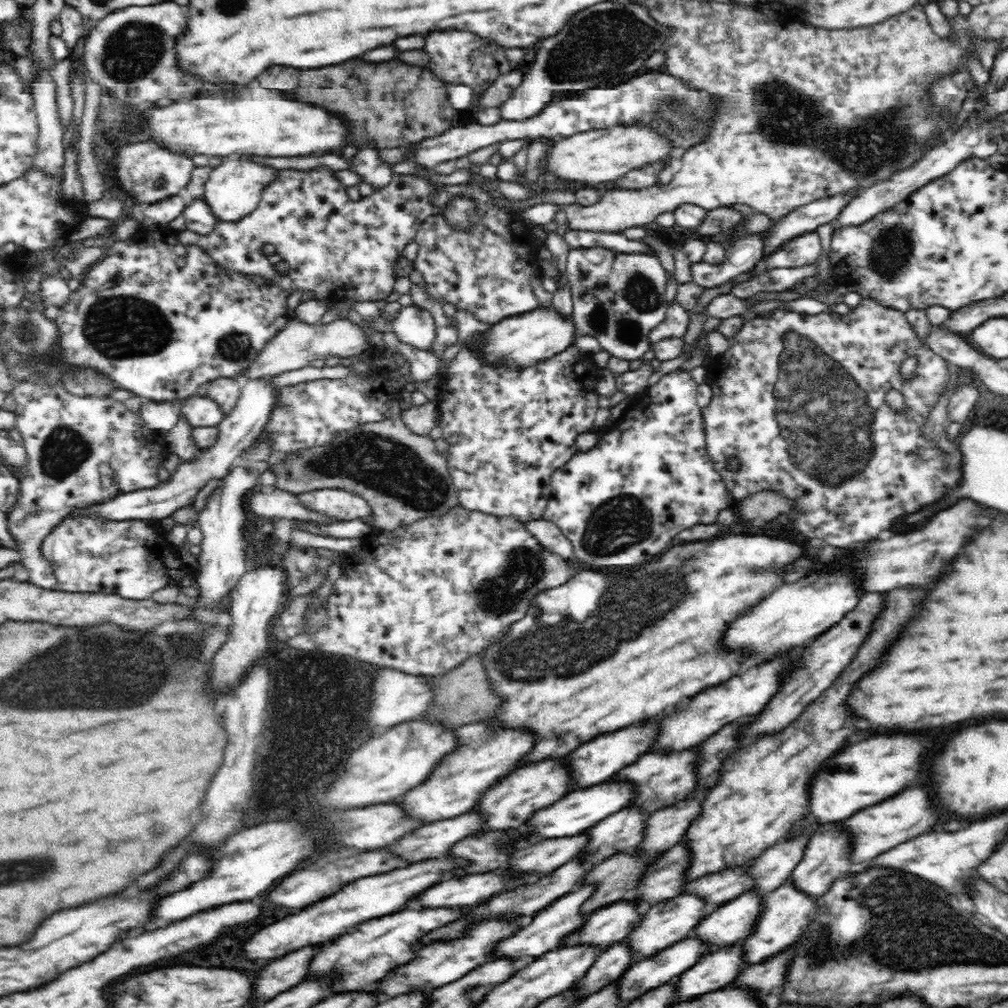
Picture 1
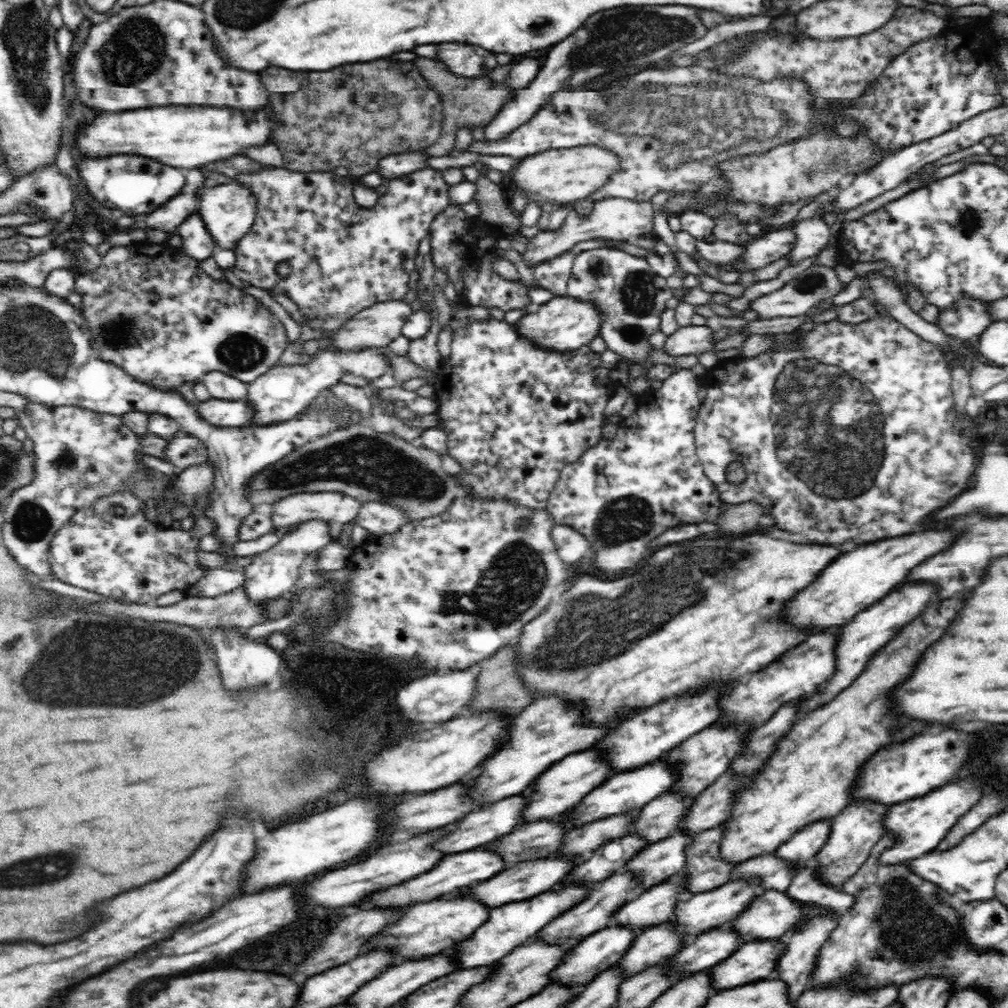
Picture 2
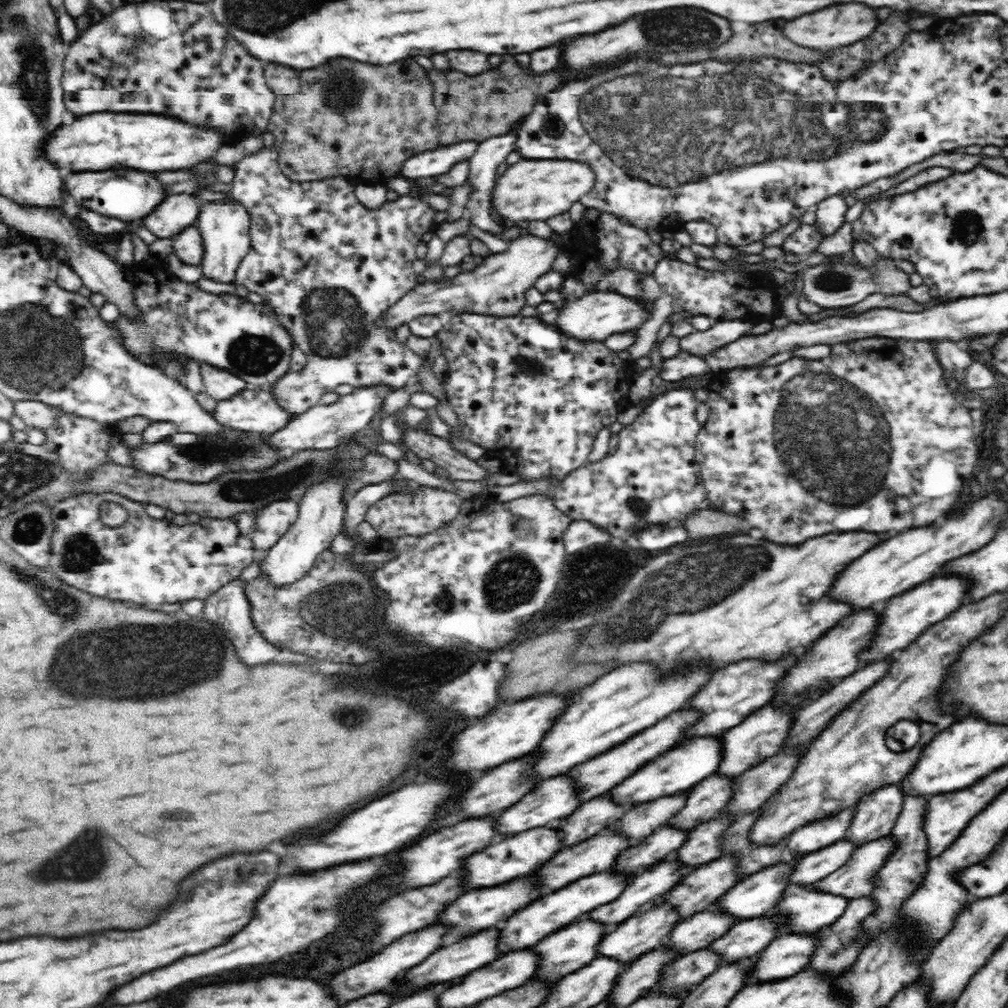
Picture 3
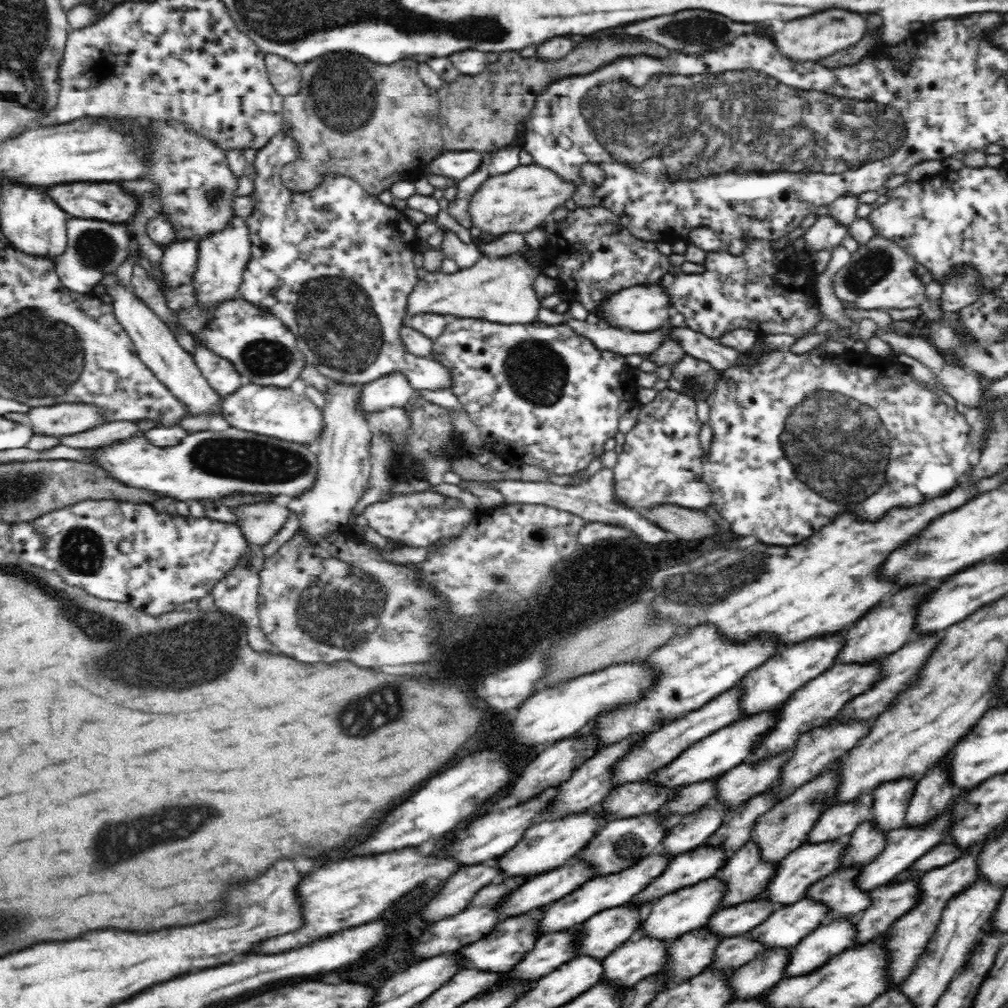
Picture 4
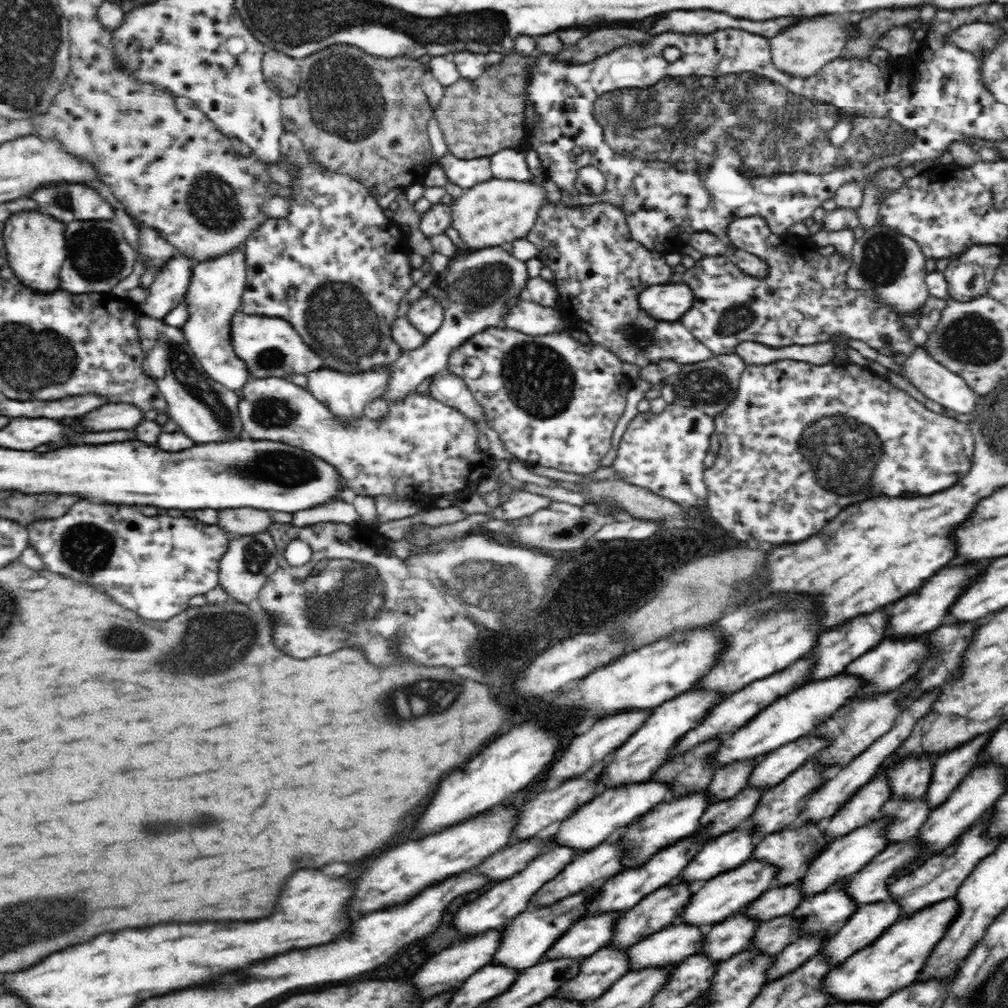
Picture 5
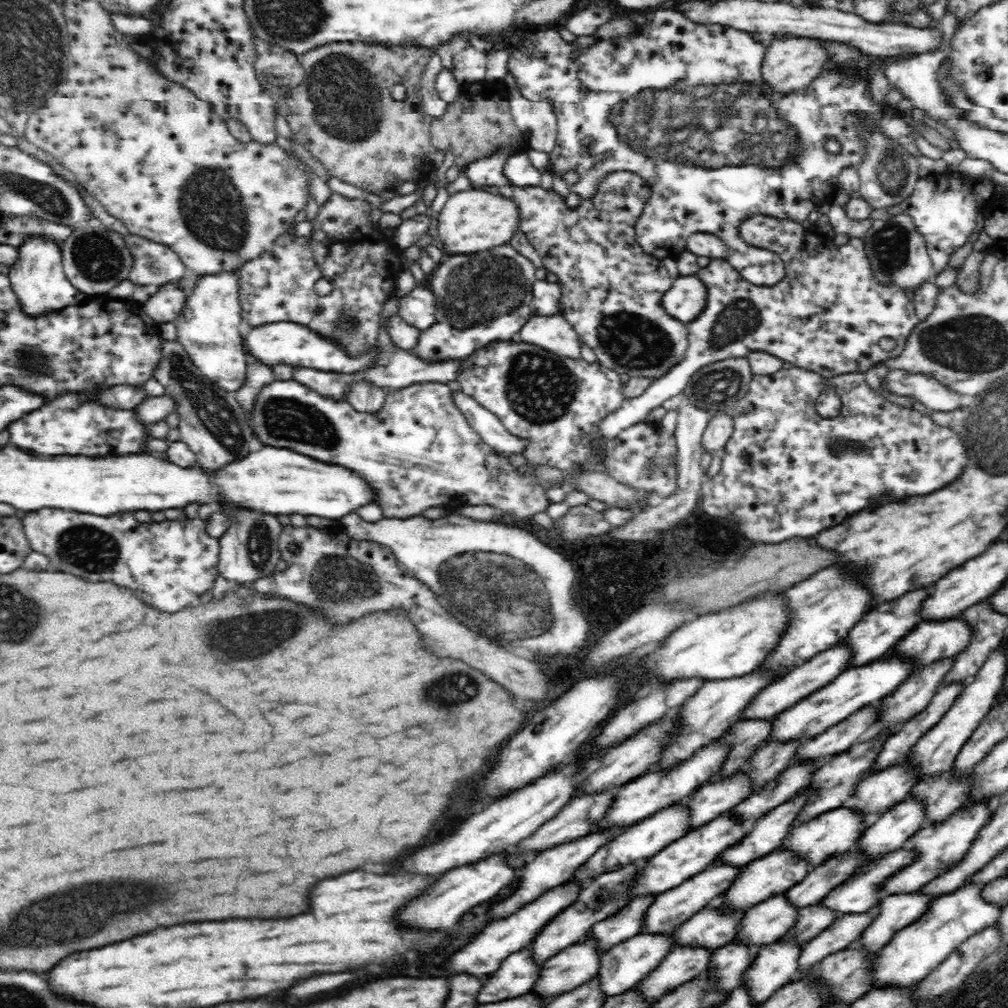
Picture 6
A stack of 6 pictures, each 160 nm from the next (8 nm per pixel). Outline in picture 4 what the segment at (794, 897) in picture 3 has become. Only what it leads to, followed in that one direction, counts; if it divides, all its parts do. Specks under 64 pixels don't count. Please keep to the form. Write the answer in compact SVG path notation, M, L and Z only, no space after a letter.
M862 863L848 869L838 869L835 873L824 877L824 880L812 884L807 890L807 899L823 903L832 910L832 918L857 917L871 904L870 892L862 891L856 886Z

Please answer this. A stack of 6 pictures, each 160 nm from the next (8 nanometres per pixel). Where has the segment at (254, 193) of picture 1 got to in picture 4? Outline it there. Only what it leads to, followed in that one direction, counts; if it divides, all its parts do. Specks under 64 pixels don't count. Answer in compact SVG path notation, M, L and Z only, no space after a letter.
M234 216L218 233L208 234L199 243L199 254L192 286L196 300L206 308L214 308L227 300L239 298L239 286L251 257L249 228L244 219Z

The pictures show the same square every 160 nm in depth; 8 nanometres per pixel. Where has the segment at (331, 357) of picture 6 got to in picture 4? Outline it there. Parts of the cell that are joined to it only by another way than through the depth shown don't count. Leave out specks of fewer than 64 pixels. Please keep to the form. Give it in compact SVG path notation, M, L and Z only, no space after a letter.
M242 298L227 300L215 305L214 308L206 308L201 301L198 301L196 304L190 304L190 308L178 308L178 312L171 311L171 314L194 336L195 342L210 348L223 359L229 360L248 382L262 386L289 388L294 380L300 378L301 372L308 363L298 348L294 333L277 316Z

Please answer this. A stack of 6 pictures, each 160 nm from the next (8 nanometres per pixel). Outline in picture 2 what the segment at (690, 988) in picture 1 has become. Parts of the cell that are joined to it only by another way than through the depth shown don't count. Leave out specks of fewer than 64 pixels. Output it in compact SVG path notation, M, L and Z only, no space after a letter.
M787 939L751 941L732 956L711 968L713 985L718 991L773 978Z

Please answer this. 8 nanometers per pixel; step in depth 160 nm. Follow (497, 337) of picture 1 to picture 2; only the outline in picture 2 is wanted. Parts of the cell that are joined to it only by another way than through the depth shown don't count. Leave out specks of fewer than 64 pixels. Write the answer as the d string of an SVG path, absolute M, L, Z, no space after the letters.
M554 297L541 305L538 312L524 316L515 327L526 338L548 351L578 350L599 336L602 324L601 312L589 300L574 297Z

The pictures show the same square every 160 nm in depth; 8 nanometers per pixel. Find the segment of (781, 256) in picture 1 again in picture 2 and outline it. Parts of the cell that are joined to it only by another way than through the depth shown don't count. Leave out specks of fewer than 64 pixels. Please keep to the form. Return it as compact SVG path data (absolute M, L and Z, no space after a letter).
M818 214L811 218L802 219L793 228L793 231L797 236L797 243L789 254L790 260L793 262L802 261L805 258L814 256L814 254L818 254L826 246L828 238L832 234L830 224Z

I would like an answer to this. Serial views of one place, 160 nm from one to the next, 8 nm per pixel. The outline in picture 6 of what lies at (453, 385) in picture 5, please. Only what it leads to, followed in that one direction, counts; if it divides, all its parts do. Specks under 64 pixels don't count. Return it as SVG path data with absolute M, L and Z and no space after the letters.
M464 392L452 393L455 406L468 419L470 427L499 455L522 454L527 443L506 430L502 421Z

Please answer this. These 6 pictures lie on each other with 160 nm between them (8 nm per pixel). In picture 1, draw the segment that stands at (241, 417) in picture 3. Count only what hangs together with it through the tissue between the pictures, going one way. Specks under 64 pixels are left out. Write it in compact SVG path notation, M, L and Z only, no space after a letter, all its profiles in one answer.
M196 394L186 399L188 400L182 406L182 413L193 428L216 428L226 418L224 411L208 396L202 397Z

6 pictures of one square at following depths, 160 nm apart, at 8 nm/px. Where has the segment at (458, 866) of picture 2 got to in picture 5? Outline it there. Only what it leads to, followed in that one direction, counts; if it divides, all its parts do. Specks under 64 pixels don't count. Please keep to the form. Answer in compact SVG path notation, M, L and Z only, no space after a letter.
M650 779L646 782L620 784L620 786L602 790L591 801L560 822L560 832L554 836L554 842L560 844L560 847L570 847L582 853L592 850L604 843L617 828L632 826L641 816L649 813L660 803L671 800L672 787L669 782L656 782Z

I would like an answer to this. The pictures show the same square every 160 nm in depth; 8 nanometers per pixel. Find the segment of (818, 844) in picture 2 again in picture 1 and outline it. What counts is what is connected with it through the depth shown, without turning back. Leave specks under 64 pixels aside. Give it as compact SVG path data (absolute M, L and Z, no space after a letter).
M806 834L783 839L751 862L749 872L756 879L754 891L770 893L784 885L787 879L791 879L791 872L802 860L808 843L809 837Z

